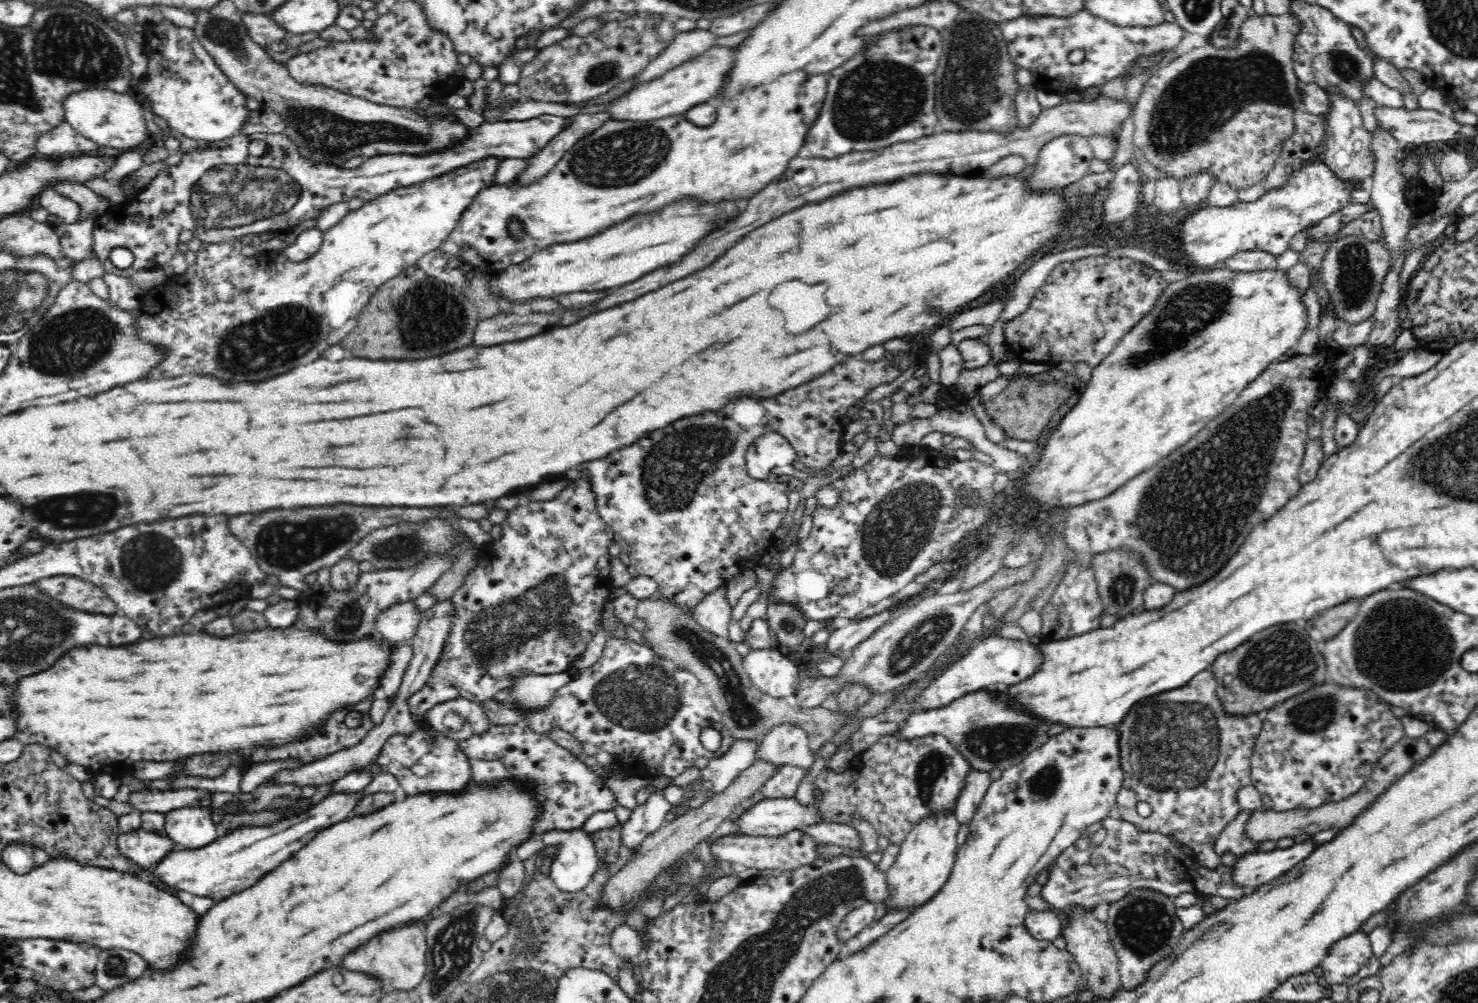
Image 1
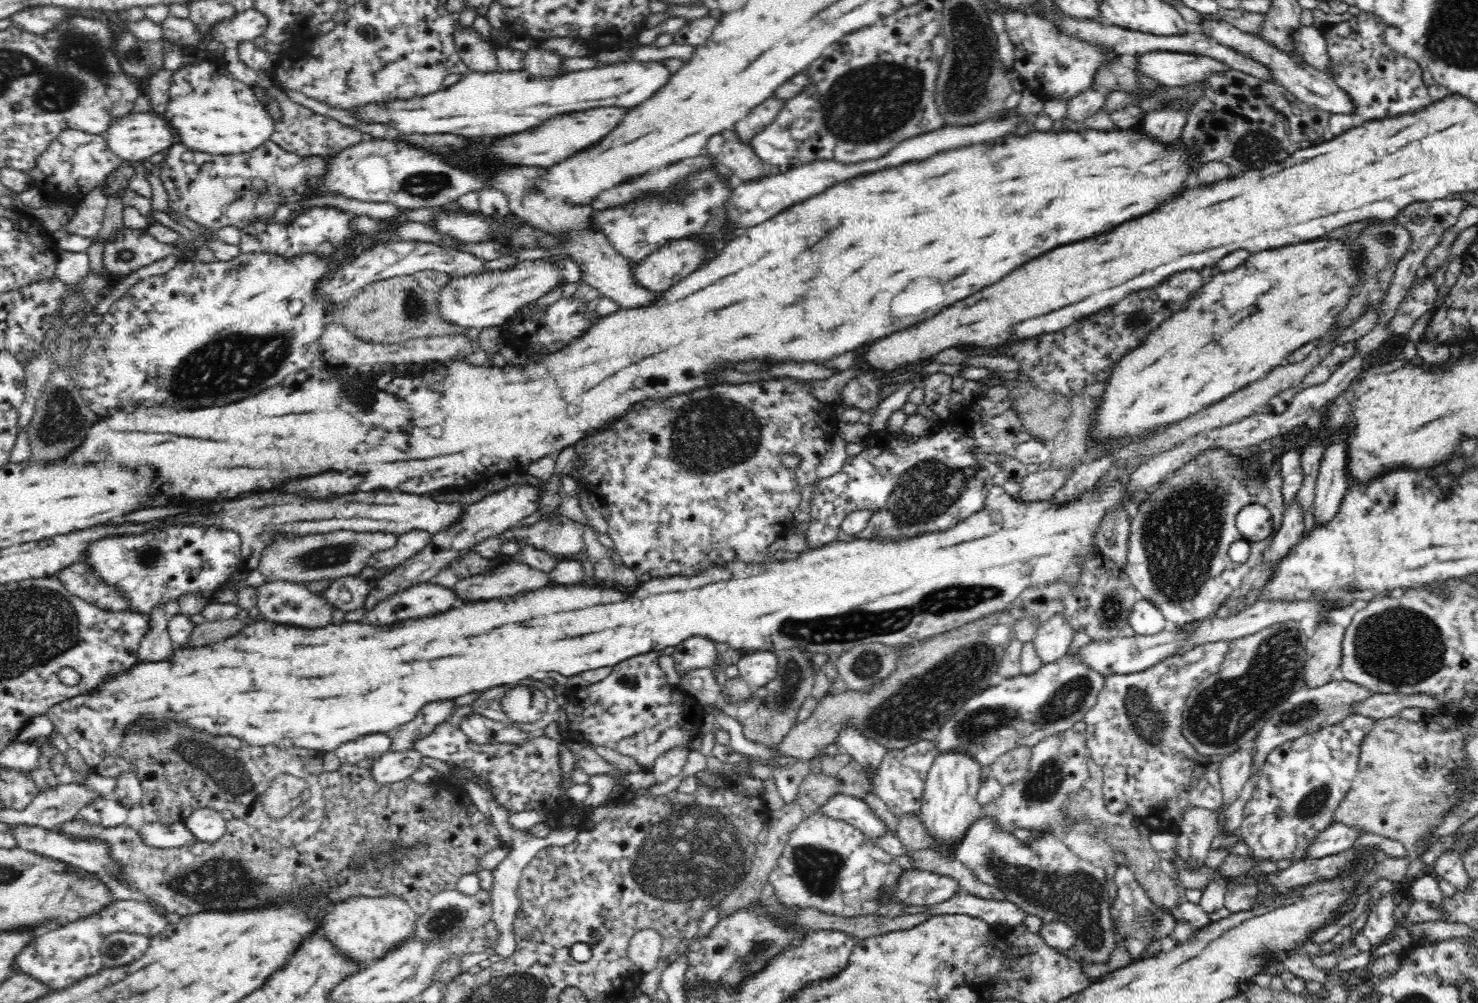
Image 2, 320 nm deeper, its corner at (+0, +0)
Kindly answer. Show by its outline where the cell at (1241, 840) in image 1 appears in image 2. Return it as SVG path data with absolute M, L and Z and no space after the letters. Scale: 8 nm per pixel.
M1340 680L1332 681L1320 688L1302 688L1289 694L1289 698L1274 707L1268 721L1259 730L1255 742L1255 757L1253 760L1253 770L1263 768L1266 757L1271 750L1284 744L1286 741L1300 738L1303 734L1310 734L1324 727L1334 726L1344 722L1348 716L1354 713L1354 706L1370 698L1374 692L1366 687L1356 685L1352 682Z

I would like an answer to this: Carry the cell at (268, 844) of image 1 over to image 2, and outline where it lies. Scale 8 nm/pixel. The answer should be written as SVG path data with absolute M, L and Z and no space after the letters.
M415 748L398 752L388 750L375 759L371 767L372 777L379 785L411 778L422 764L423 757Z

